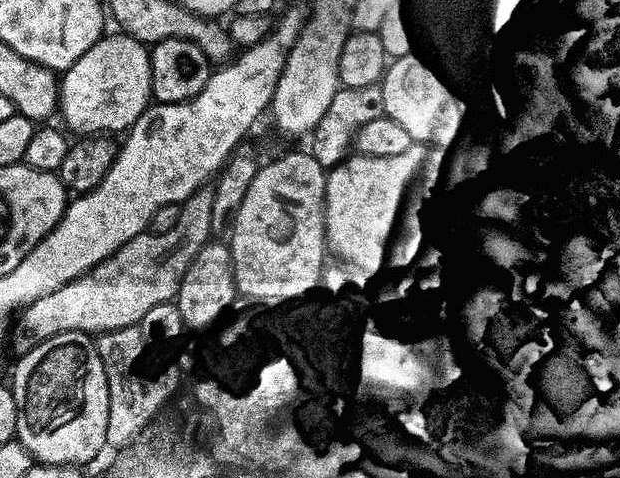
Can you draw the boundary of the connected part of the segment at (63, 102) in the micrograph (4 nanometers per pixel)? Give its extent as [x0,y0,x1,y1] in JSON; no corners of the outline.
[57,37,149,136]

